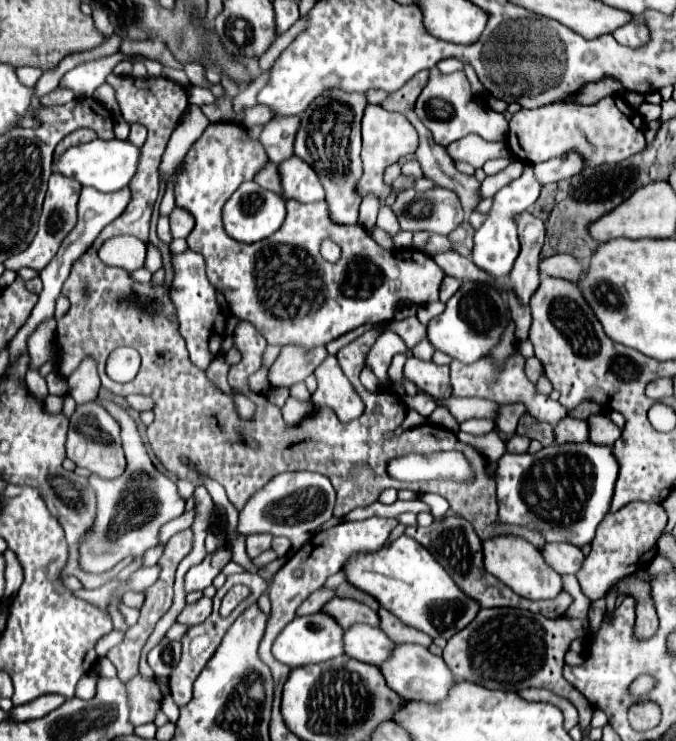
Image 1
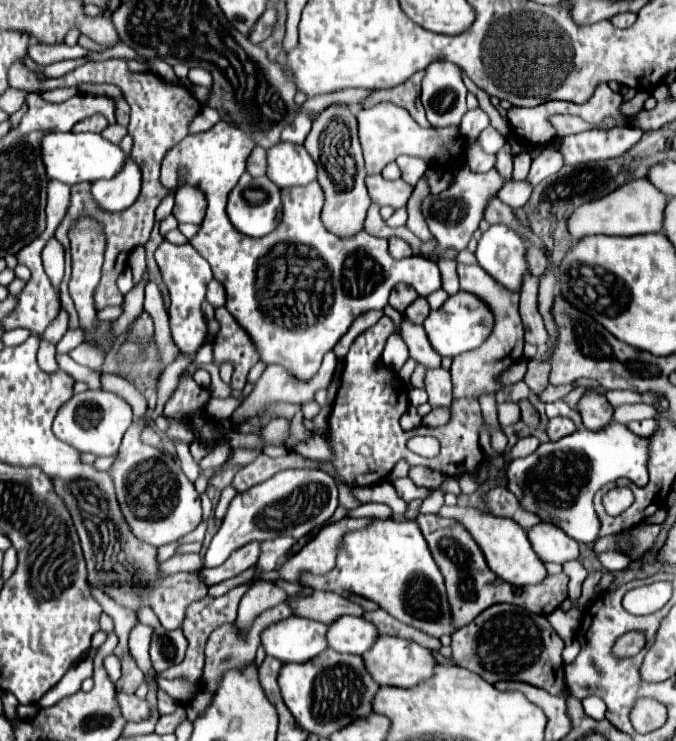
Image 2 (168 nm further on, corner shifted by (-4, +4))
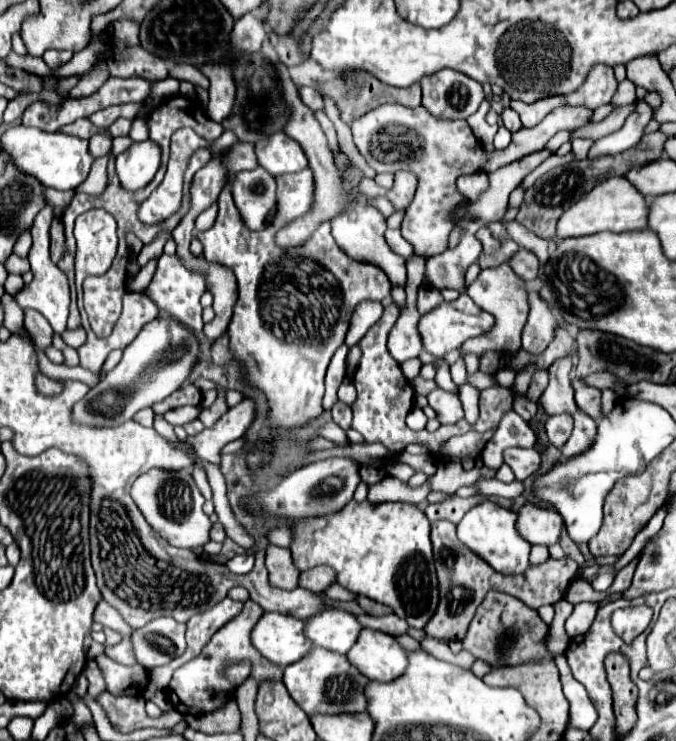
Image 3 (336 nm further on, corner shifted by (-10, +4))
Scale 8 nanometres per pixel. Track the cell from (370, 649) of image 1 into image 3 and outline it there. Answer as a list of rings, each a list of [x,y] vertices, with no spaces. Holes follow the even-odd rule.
[[[326,609],[322,613],[316,613],[314,617],[304,619],[304,625],[306,637],[314,645],[336,653],[346,653],[362,629],[358,619],[342,609]]]

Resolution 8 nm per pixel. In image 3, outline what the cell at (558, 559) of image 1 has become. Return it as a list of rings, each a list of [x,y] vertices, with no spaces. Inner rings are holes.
[[[528,503],[518,509],[518,531],[530,545],[556,545],[560,539],[562,517],[554,509]]]

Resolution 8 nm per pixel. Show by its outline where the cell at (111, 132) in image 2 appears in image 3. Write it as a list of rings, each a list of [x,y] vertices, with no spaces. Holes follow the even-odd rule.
[[[94,135],[88,139],[88,145],[90,145],[90,153],[94,153],[94,159],[106,155],[112,147],[112,137],[108,135]]]

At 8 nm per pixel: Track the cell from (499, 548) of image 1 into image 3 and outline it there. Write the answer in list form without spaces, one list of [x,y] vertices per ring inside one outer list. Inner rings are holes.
[[[486,499],[478,505],[474,505],[456,525],[458,539],[474,551],[478,557],[482,557],[492,569],[504,575],[522,575],[528,567],[528,555],[530,555],[530,543],[524,541],[516,531],[516,513],[510,509],[504,509],[502,505]]]

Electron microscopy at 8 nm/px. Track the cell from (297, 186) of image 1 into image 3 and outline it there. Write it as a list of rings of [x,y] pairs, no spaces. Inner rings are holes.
[[[282,131],[274,133],[274,137],[268,137],[262,149],[258,149],[258,165],[276,177],[306,169],[308,159],[300,145]]]

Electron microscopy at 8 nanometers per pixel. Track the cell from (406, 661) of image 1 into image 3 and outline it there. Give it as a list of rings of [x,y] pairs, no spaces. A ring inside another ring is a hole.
[[[362,629],[358,641],[346,653],[350,665],[372,681],[392,681],[406,671],[406,651],[388,633]]]

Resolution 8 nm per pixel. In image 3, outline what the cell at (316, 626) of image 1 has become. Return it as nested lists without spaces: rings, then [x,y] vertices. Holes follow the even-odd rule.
[[[264,613],[254,625],[250,641],[262,657],[280,667],[300,661],[312,649],[304,637],[304,621],[280,613]]]

